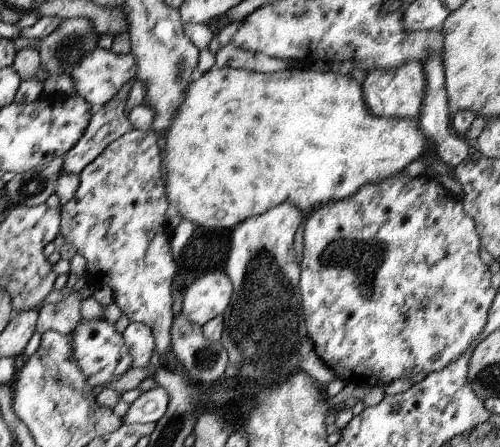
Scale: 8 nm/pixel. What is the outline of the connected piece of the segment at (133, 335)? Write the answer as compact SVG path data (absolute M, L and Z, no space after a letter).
M130 321L123 334L134 356L134 367L148 366L155 348L152 329L147 324Z

